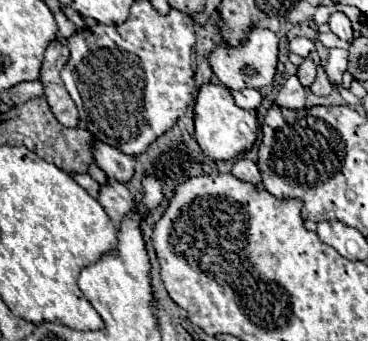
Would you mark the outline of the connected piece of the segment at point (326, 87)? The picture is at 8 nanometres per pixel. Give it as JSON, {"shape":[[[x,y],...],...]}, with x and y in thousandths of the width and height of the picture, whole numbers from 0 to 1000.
{"shape":[[[864,194],[864,229],[859,240],[842,252],[842,264],[859,276],[859,282],[891,282],[902,270],[902,252],[891,246],[891,229],[880,217],[880,205]]]}

